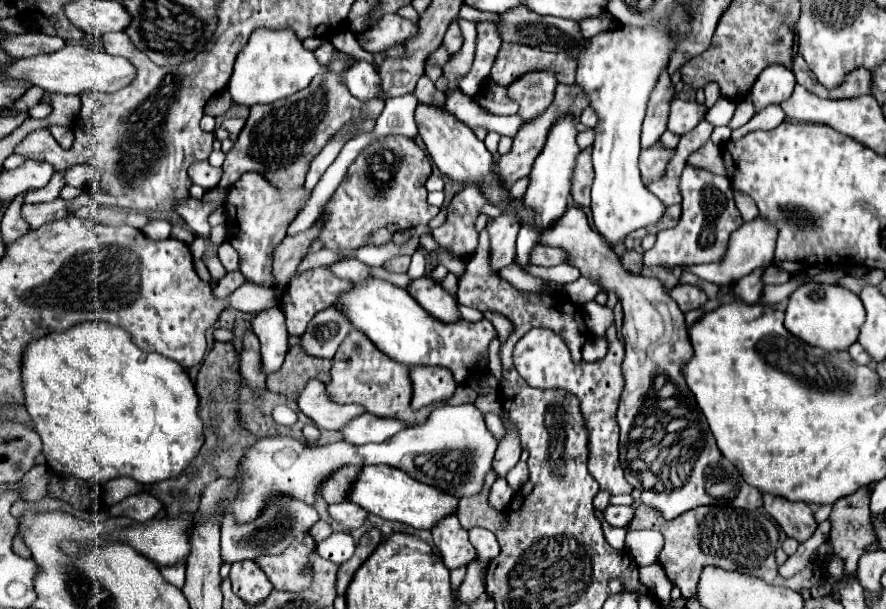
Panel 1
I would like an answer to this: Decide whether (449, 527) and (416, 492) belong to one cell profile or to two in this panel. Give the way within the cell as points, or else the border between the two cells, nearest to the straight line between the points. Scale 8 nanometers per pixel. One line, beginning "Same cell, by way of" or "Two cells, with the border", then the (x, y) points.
Two cells, with the border (431, 531), (433, 527), (436, 527), (440, 523), (440, 520), (443, 520), (445, 517), (451, 516), (453, 513), (457, 513)

